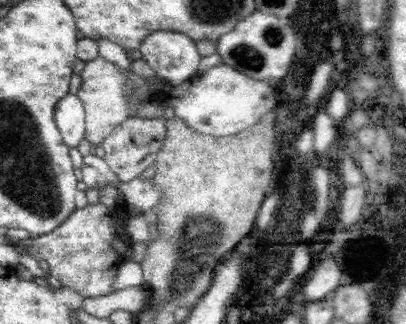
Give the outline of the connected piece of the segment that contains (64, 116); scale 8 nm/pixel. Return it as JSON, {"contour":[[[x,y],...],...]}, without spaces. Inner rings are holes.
{"contour":[[[75,94],[65,95],[57,103],[53,119],[69,148],[77,148],[85,138],[85,111],[79,97]]]}

